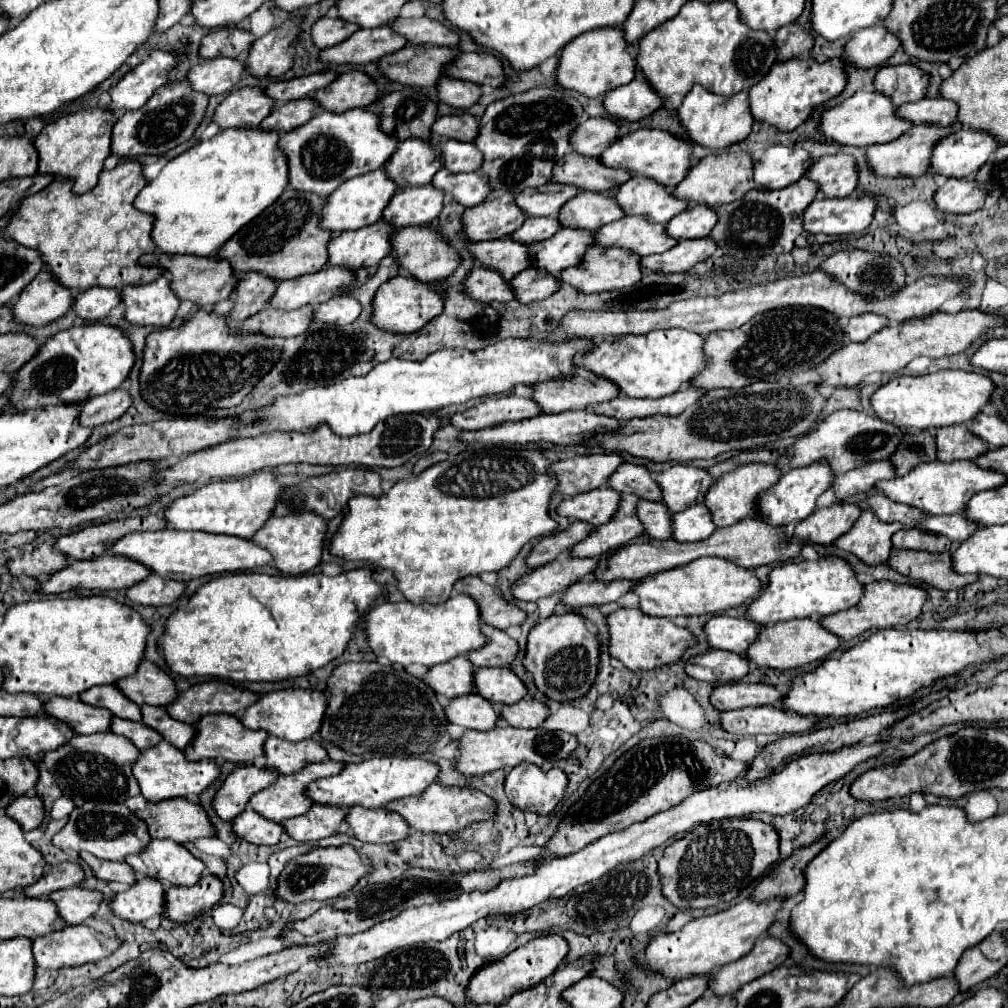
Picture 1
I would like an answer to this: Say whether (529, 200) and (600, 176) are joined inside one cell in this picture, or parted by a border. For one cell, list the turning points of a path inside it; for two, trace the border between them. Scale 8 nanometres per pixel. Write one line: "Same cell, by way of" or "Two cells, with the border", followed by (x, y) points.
Two cells, with the border (552, 181), (561, 184), (575, 185), (578, 186), (582, 191)

